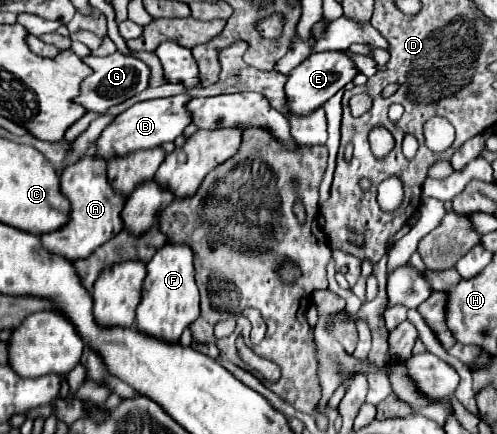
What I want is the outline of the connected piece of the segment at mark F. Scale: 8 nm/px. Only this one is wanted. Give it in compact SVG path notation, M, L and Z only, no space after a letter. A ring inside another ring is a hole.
M166 244L154 254L150 264L146 264L146 270L148 274L142 286L142 300L136 308L136 330L174 344L180 340L180 334L200 316L200 294L194 282L192 250L186 244Z

